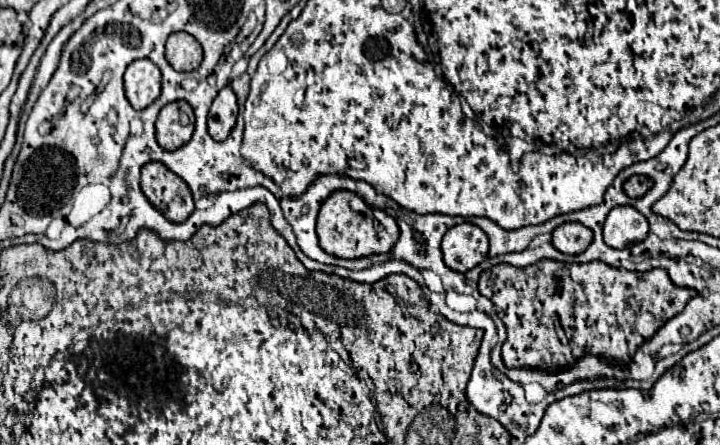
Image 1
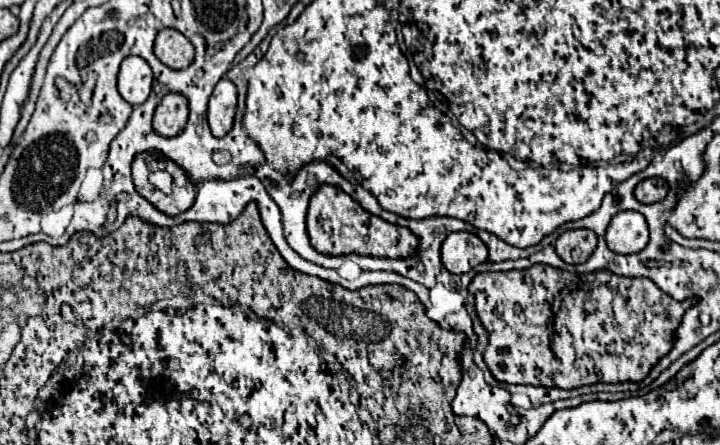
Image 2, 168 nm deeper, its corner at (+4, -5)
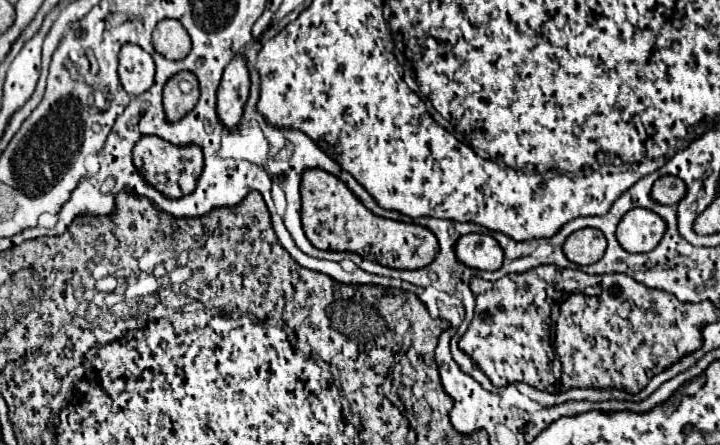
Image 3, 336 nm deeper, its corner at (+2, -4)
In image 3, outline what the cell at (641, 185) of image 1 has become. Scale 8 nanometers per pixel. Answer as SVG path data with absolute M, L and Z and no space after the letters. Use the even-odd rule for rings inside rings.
M662 176L660 180L656 180L656 184L652 188L652 198L660 204L674 206L684 196L686 196L686 184L684 184L684 180L676 178L676 176Z

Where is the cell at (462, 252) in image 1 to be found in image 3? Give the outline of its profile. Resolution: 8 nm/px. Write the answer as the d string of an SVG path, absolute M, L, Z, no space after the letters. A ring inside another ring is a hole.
M466 234L456 244L456 256L462 264L478 270L498 270L504 262L504 250L490 234Z

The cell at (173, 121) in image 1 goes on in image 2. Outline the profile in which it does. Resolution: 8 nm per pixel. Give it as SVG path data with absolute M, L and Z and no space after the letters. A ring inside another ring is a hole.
M168 93L156 107L154 131L162 137L176 137L188 123L188 101L180 93Z

